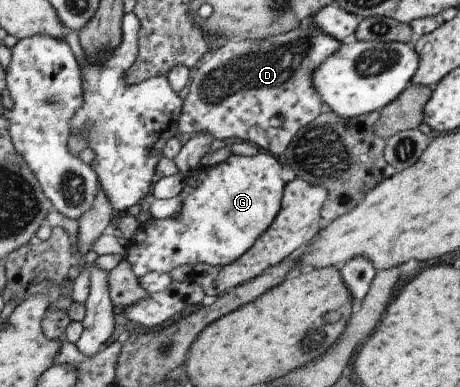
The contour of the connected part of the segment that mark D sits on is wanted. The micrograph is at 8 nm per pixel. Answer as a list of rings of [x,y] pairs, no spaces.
[[[311,18],[310,20],[304,19],[294,29],[282,33],[281,35],[256,40],[246,39],[236,42],[226,41],[223,46],[217,47],[217,50],[214,50],[203,58],[202,64],[191,71],[189,81],[186,84],[188,94],[186,94],[186,97],[182,101],[183,105],[181,106],[181,113],[178,119],[179,137],[181,138],[184,136],[183,134],[206,133],[207,135],[210,135],[212,139],[218,138],[228,140],[228,138],[238,138],[238,140],[243,140],[246,143],[255,146],[260,151],[266,151],[273,157],[280,158],[280,155],[284,152],[284,149],[288,146],[288,143],[292,140],[294,134],[296,134],[296,132],[298,132],[298,130],[300,130],[307,122],[316,118],[320,112],[323,112],[323,103],[314,92],[311,85],[311,74],[320,62],[338,48],[340,42],[340,39],[336,40],[336,37],[332,37],[330,34],[317,29],[311,22]]]

